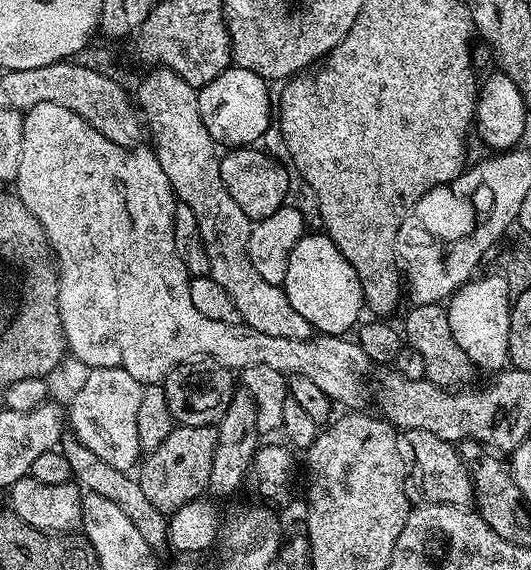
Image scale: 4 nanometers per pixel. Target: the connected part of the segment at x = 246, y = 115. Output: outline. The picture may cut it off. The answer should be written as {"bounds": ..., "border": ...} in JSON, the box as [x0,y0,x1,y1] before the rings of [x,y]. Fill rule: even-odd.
{"bounds":[197,65,269,149],"border":[[[230,65],[215,81],[200,88],[197,93],[199,117],[207,125],[213,142],[225,149],[247,147],[256,144],[269,127],[269,87],[255,73],[236,65]]]}

